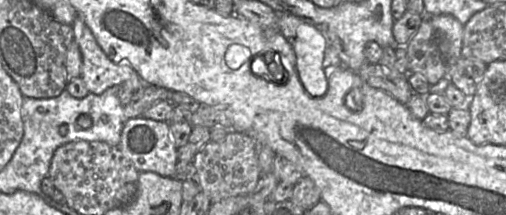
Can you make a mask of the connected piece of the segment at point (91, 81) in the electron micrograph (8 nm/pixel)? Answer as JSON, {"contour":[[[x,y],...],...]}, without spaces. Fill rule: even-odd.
{"contour":[[[77,16],[71,26],[73,41],[78,44],[82,55],[80,78],[90,93],[101,95],[115,85],[131,86],[137,91],[145,85],[130,65],[116,64],[108,58],[82,18]]]}

